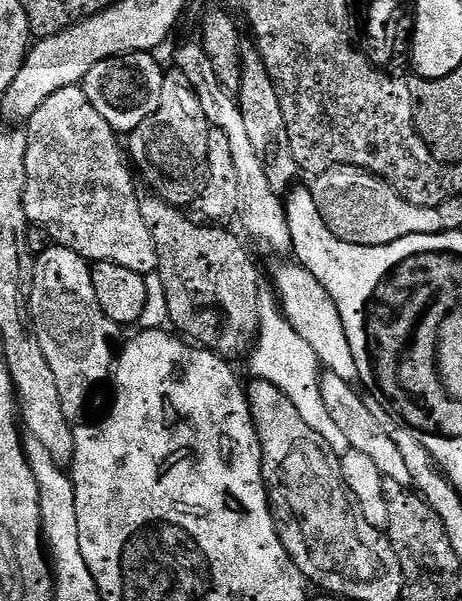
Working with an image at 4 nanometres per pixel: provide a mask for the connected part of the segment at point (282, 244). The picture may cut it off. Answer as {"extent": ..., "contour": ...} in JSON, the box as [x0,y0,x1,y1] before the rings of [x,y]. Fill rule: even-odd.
{"extent":[176,41,294,256],"contour":[[[200,41],[185,42],[177,50],[176,69],[191,80],[191,88],[199,96],[199,104],[203,104],[203,112],[207,116],[210,127],[226,133],[227,140],[231,143],[231,153],[235,159],[235,168],[239,179],[239,212],[237,218],[241,226],[257,242],[262,242],[269,250],[285,256],[294,249],[291,238],[291,224],[285,211],[286,203],[282,195],[276,194],[267,180],[267,172],[263,168],[263,160],[259,160],[259,152],[255,148],[247,132],[243,120],[243,112],[239,108],[236,97],[228,94],[219,84],[215,76],[215,68],[211,68],[211,60],[207,60],[207,52],[201,46]]]}

